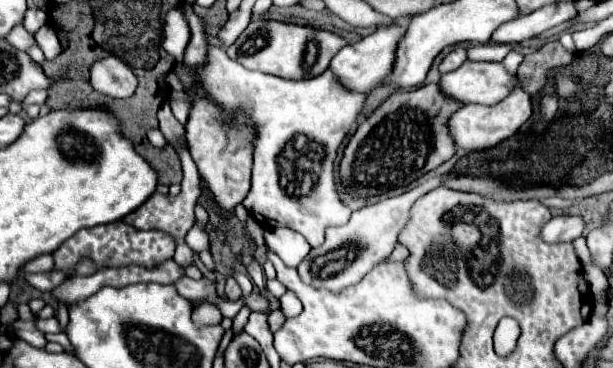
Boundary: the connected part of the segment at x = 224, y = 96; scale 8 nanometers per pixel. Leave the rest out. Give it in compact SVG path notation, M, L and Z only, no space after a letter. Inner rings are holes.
M209 46L207 60L199 66L175 66L175 74L187 94L195 92L197 98L205 94L213 98L227 114L225 122L233 120L229 116L239 114L253 126L253 178L243 206L255 218L261 216L265 222L277 222L303 234L313 248L323 244L329 226L343 226L349 220L351 210L339 200L335 190L333 162L339 144L363 110L365 94L345 90L333 80L329 70L311 80L283 80L253 72L231 60L219 46ZM305 172L313 172L317 178L307 196L299 194Z

